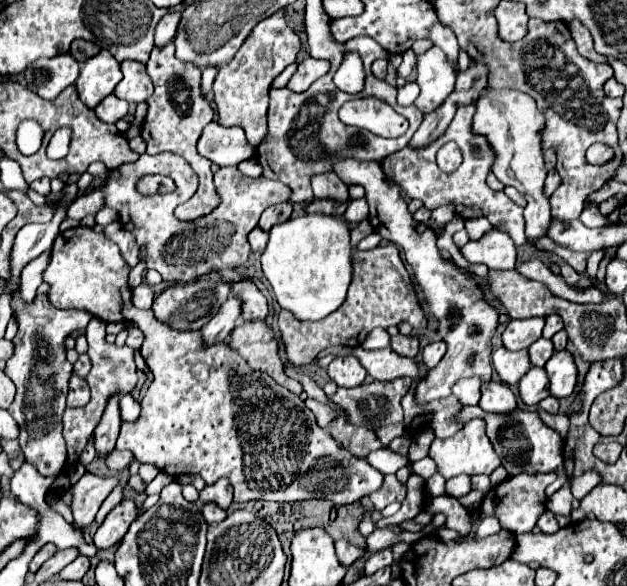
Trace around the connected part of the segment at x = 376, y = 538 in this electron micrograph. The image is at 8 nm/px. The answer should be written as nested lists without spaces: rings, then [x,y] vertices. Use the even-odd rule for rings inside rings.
[[[385,527],[385,529],[375,529],[371,535],[365,537],[367,549],[373,551],[373,553],[375,553],[375,551],[383,551],[383,549],[391,547],[391,545],[397,543],[397,541],[399,541],[397,533],[395,533],[393,529],[389,529],[389,527]]]

